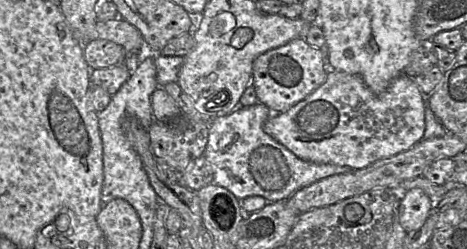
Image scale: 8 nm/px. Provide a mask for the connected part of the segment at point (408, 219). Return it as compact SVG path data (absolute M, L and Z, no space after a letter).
M414 188L400 194L398 218L401 226L408 233L423 226L435 202L421 189Z

